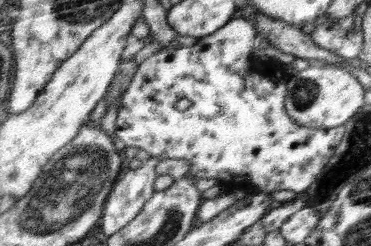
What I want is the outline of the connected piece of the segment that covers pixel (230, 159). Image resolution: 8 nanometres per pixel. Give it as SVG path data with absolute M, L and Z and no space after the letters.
M241 16L230 21L223 28L219 28L217 32L213 32L210 36L205 36L197 40L190 47L169 47L158 51L153 56L146 58L139 65L139 69L133 79L130 81L129 87L121 99L121 105L116 118L115 142L119 149L126 147L139 147L143 151L147 151L152 157L187 159L191 161L190 174L201 177L201 179L219 179L220 183L227 187L230 191L247 192L253 190L255 192L275 192L277 190L291 190L298 193L306 191L312 187L317 177L325 170L330 159L337 151L338 145L345 135L343 126L330 129L315 129L303 125L299 125L287 115L285 109L285 97L289 97L287 91L287 81L291 79L292 74L287 73L287 69L283 63L265 63L262 60L255 59L255 47L259 45L261 37L259 29L255 28L255 24L250 22L247 17Z

